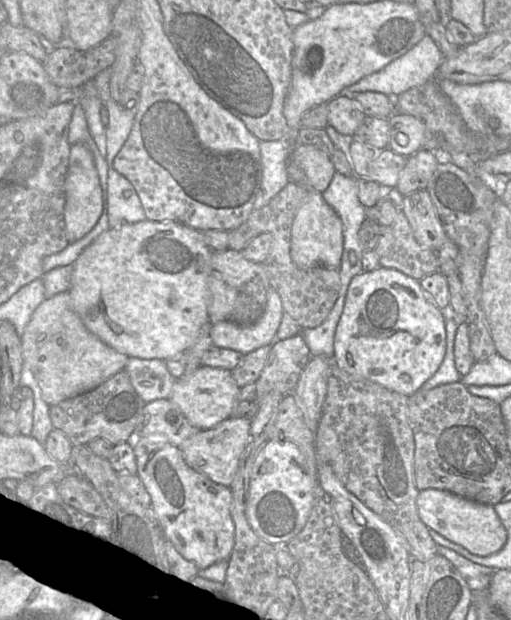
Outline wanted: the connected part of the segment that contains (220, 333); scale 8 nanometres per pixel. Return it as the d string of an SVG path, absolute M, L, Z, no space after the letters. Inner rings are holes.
M269 288L266 308L257 322L251 325L237 325L221 321L211 327L212 345L231 349L246 355L260 347L273 343L280 326L283 306L278 293Z

